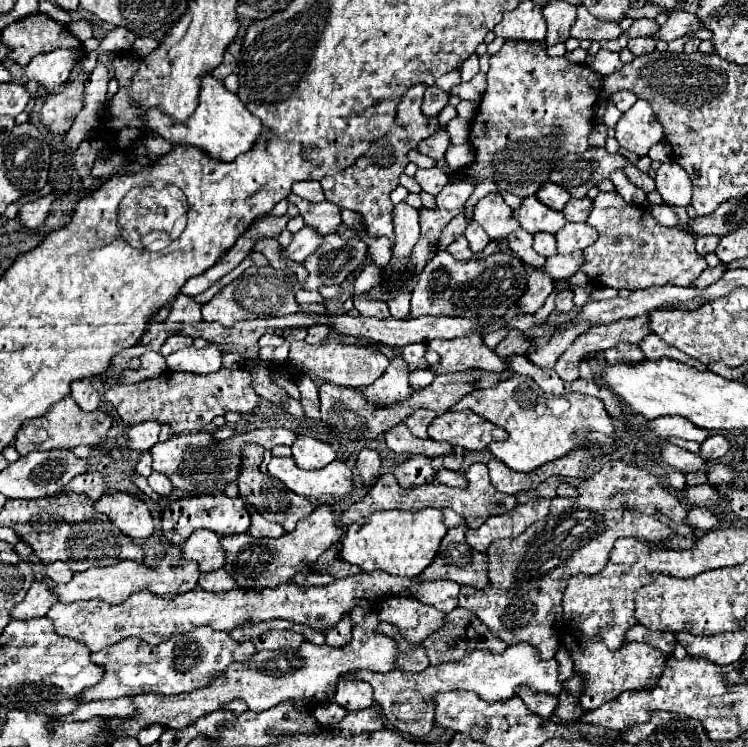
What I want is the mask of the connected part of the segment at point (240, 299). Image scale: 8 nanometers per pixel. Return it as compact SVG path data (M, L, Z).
M250 266L246 268L236 280L224 286L210 302L202 306L202 318L206 322L220 322L222 326L232 326L240 320L254 320L254 318L272 318L272 316L286 316L298 312L300 304L290 288L290 276L276 276L272 266Z

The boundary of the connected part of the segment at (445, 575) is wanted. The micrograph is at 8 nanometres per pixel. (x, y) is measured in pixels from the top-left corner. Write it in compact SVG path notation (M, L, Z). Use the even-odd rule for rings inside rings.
M452 528L444 536L434 562L418 576L418 580L454 580L458 584L486 588L488 586L488 556L476 552L464 540L462 528Z

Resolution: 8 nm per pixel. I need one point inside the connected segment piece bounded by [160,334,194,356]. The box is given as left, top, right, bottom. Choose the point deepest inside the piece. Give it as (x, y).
(176, 341)

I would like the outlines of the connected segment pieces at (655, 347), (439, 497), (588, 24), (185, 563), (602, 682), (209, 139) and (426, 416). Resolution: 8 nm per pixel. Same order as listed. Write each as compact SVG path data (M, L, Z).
M648 334L648 336L644 336L644 340L640 342L640 348L644 350L646 358L650 358L650 360L668 356L668 358L680 360L680 362L684 362L684 364L690 364L690 366L694 366L694 368L698 368L698 370L708 370L706 364L698 364L694 358L686 356L684 352L680 352L680 350L676 350L676 348L670 348L670 346L668 346L666 342L662 342L662 338L658 338L656 334Z
M482 462L472 464L468 470L464 470L464 478L468 482L464 488L450 488L450 486L436 484L436 482L422 484L422 486L416 486L416 488L404 488L404 486L398 484L398 480L392 474L384 474L384 476L378 478L374 488L360 502L352 504L348 510L344 510L340 514L340 522L344 526L348 526L350 522L356 522L358 518L364 518L364 516L368 516L372 512L378 512L378 510L408 510L408 512L414 512L414 510L430 506L430 508L452 508L454 512L458 512L460 516L466 518L466 524L470 528L478 528L478 526L482 526L482 522L488 516L506 514L506 512L516 508L518 502L516 502L514 496L502 494L492 486L486 464L482 464Z
M578 4L578 16L576 16L576 22L570 30L570 36L572 38L578 38L578 40L616 40L618 36L622 34L620 26L618 24L612 24L612 22L598 22L596 18L590 16L590 12L586 10L586 6Z
M172 546L162 558L156 558L152 564L136 562L136 560L120 560L114 566L104 566L104 568L88 568L84 572L76 572L74 578L68 584L58 584L54 588L56 596L60 602L76 602L76 600L90 600L90 598L102 598L108 604L118 604L128 594L138 592L138 590L148 590L158 596L176 596L190 592L198 586L198 562L186 560L182 556L182 550L178 546Z
M568 630L562 636L562 644L570 650L574 658L574 670L584 674L584 696L580 696L582 708L594 710L600 708L604 702L610 702L612 698L620 696L624 690L640 692L640 690L652 690L658 684L658 678L662 676L666 656L654 650L652 646L628 642L622 646L622 650L608 650L608 646L602 642L602 638L590 638L586 634L578 634L576 630Z
M210 74L202 78L202 92L200 92L200 104L194 110L194 124L192 118L188 118L186 124L172 124L170 118L166 118L160 110L144 110L142 118L146 118L146 124L158 132L162 138L166 138L170 144L188 144L196 146L208 156L222 160L222 162L232 162L236 156L252 150L256 140L264 134L264 126L258 116L250 114L246 106L240 102L236 94L224 88L224 84Z
M418 410L418 412L410 414L410 416L404 420L404 424L410 428L410 432L412 432L414 436L418 436L418 438L428 438L426 428L428 428L428 424L430 424L438 414L440 414L440 412L434 412L434 410Z

